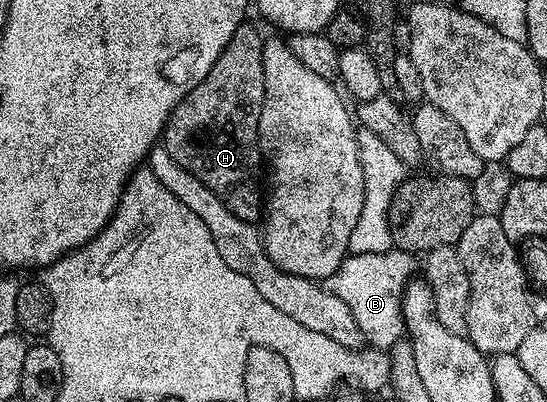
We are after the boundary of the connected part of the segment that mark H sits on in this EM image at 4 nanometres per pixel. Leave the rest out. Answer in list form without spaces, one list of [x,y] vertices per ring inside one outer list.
[[[242,24],[235,32],[235,36],[231,36],[231,40],[227,40],[227,48],[223,48],[219,60],[215,60],[215,64],[211,64],[211,72],[207,72],[207,76],[203,76],[203,80],[199,84],[195,84],[195,88],[191,88],[191,92],[187,92],[185,99],[171,112],[171,116],[165,125],[163,145],[165,151],[175,160],[175,164],[179,164],[187,172],[191,172],[204,186],[211,188],[211,192],[215,192],[215,196],[219,196],[221,203],[235,216],[239,216],[239,220],[257,224],[260,223],[263,218],[263,190],[261,194],[263,155],[257,129],[259,128],[259,120],[261,119],[261,109],[265,103],[265,77],[263,76],[263,48],[265,44],[263,41],[263,34],[260,34],[255,27],[249,25],[250,24]]]

